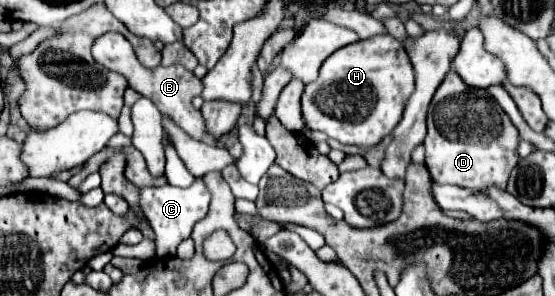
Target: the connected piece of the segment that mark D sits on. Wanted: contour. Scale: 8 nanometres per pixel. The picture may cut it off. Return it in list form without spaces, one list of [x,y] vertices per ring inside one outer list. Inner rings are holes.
[[[451,69],[439,89],[433,95],[429,113],[427,113],[427,137],[423,141],[425,147],[425,159],[427,159],[427,169],[437,183],[449,183],[449,185],[459,185],[459,187],[469,187],[469,189],[485,189],[485,187],[501,187],[505,189],[507,179],[511,169],[517,165],[517,143],[519,143],[519,131],[507,117],[507,113],[499,107],[499,103],[487,95],[485,89],[469,87],[461,81],[461,77]],[[471,137],[491,137],[489,141],[471,141]]]

